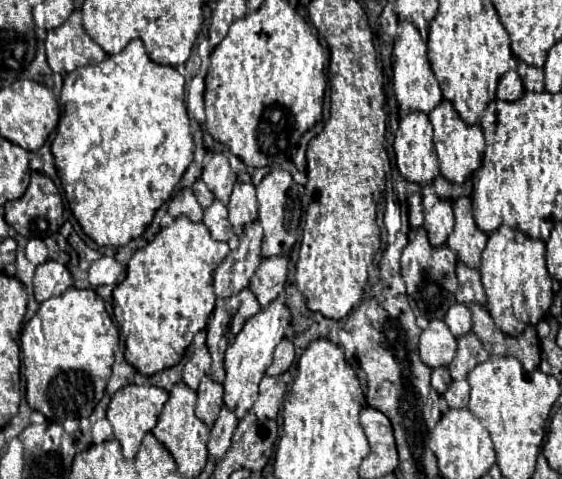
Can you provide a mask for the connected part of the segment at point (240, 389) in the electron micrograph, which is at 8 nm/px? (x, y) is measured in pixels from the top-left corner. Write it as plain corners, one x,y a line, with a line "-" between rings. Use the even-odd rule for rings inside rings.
275,298
265,308
261,308
261,312
257,316
251,316
249,320
245,320
235,342
227,346
223,399
224,404
227,404
239,418
245,416
251,410
253,402
257,400
257,384
259,384
261,376
265,374
267,366
273,362
273,350
285,338
287,324
289,324
289,308
279,298

